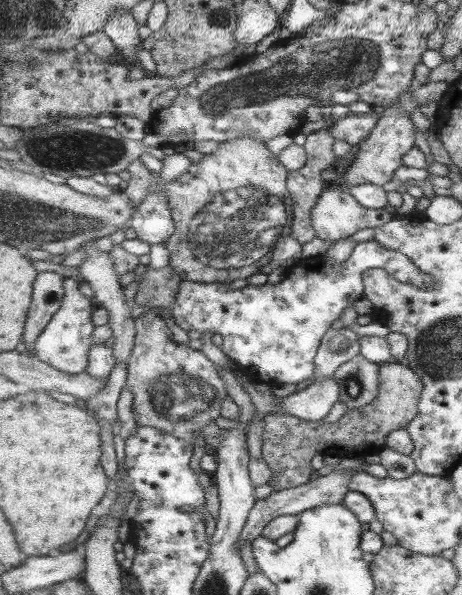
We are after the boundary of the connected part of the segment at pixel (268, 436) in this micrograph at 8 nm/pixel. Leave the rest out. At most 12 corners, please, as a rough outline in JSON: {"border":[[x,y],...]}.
{"border":[[407,362],[381,364],[380,394],[334,424],[266,415],[276,492],[311,482],[317,454],[376,458],[417,418]]}

